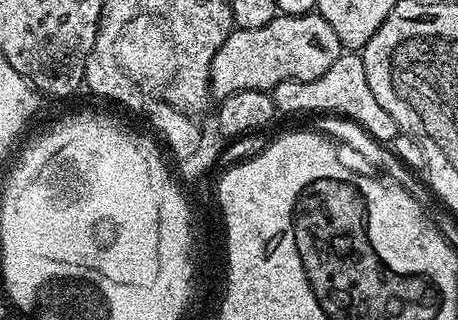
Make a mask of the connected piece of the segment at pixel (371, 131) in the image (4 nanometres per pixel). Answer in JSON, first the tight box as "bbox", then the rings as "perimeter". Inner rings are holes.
{"bbox":[271,53,398,141],"perimeter":[[[344,53],[322,77],[314,81],[299,83],[293,79],[282,81],[278,86],[273,87],[271,92],[272,100],[277,112],[288,115],[296,115],[299,111],[316,111],[315,113],[331,113],[333,116],[344,116],[363,128],[373,140],[390,141],[398,133],[394,117],[378,105],[374,92],[370,89],[370,81],[366,81],[366,65],[363,58],[356,53]]]}

